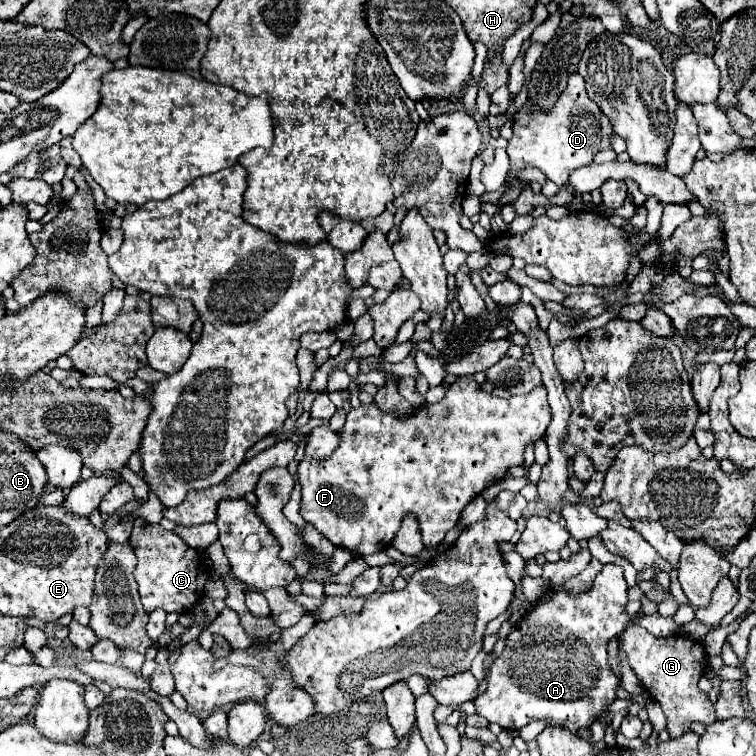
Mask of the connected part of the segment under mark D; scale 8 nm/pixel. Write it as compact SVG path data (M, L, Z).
M572 72L568 76L566 90L554 102L550 112L538 112L536 104L528 100L516 114L514 114L514 136L508 140L508 156L510 156L510 174L508 186L518 186L516 170L524 170L528 166L540 168L548 180L558 186L564 186L570 172L586 166L594 160L594 154L600 150L612 148L612 120L602 116L602 110L588 98L584 88L584 80L580 72Z

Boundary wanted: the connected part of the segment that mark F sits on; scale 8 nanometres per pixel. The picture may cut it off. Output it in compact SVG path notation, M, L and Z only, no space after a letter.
M472 376L458 378L436 404L422 404L410 416L394 416L382 412L374 402L352 408L340 430L342 442L330 460L302 460L298 464L298 480L302 486L300 516L322 532L334 546L346 548L356 556L368 556L386 550L400 530L406 514L414 514L420 526L422 542L428 548L438 546L446 532L458 524L464 506L486 488L502 480L512 466L524 464L528 444L544 436L550 422L550 406L546 388L534 388L526 396L508 400L496 398L480 388Z

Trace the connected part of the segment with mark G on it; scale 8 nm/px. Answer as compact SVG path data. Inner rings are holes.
M630 626L620 635L619 647L626 650L628 662L640 682L646 686L646 692L660 702L666 714L666 730L670 738L678 738L688 732L692 722L712 724L716 720L712 702L698 688L698 680L706 670L706 652L700 642L690 640L688 636L656 638L644 628Z

